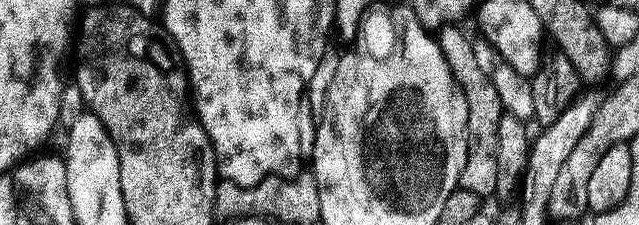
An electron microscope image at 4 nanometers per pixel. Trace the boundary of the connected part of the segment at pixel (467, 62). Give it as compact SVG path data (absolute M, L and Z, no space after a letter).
M446 26L440 29L441 53L447 58L447 66L461 88L467 102L469 124L465 127L467 136L467 158L461 171L460 187L474 196L488 198L497 192L499 178L499 158L497 157L497 127L503 115L499 90L495 90L493 77L481 65L479 57L473 53L473 44L461 26Z

